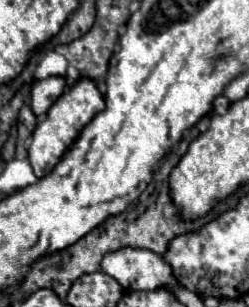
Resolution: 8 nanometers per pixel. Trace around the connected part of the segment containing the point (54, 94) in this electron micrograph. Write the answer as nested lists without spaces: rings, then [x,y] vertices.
[[[49,77],[45,81],[35,81],[31,89],[31,109],[35,115],[43,115],[49,107],[63,95],[67,87],[65,77]]]

